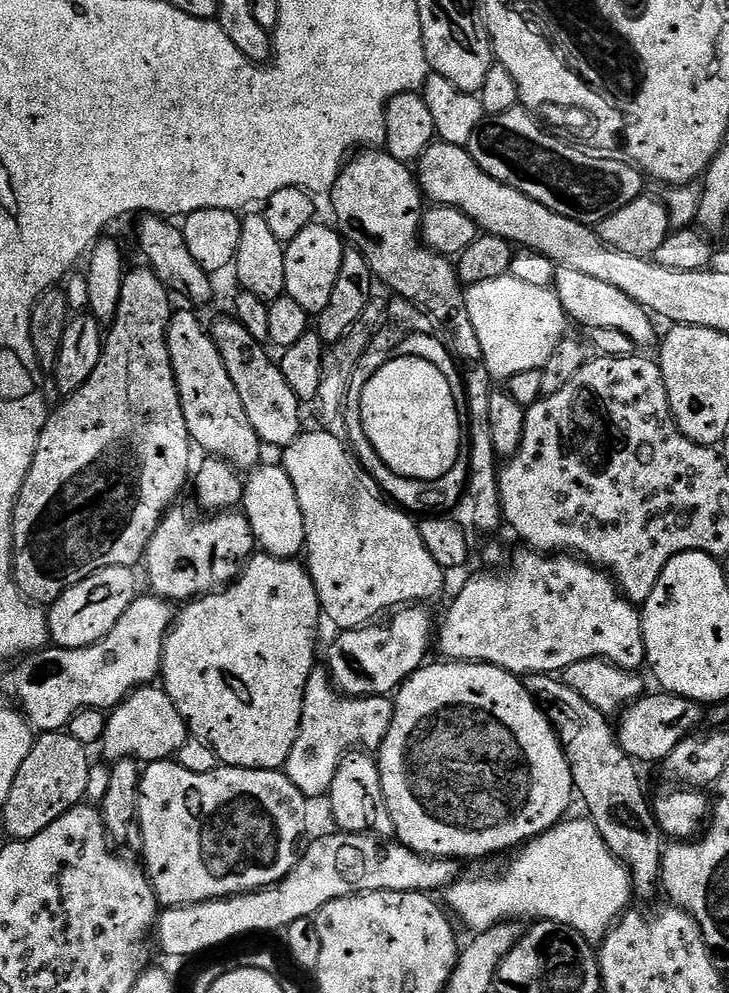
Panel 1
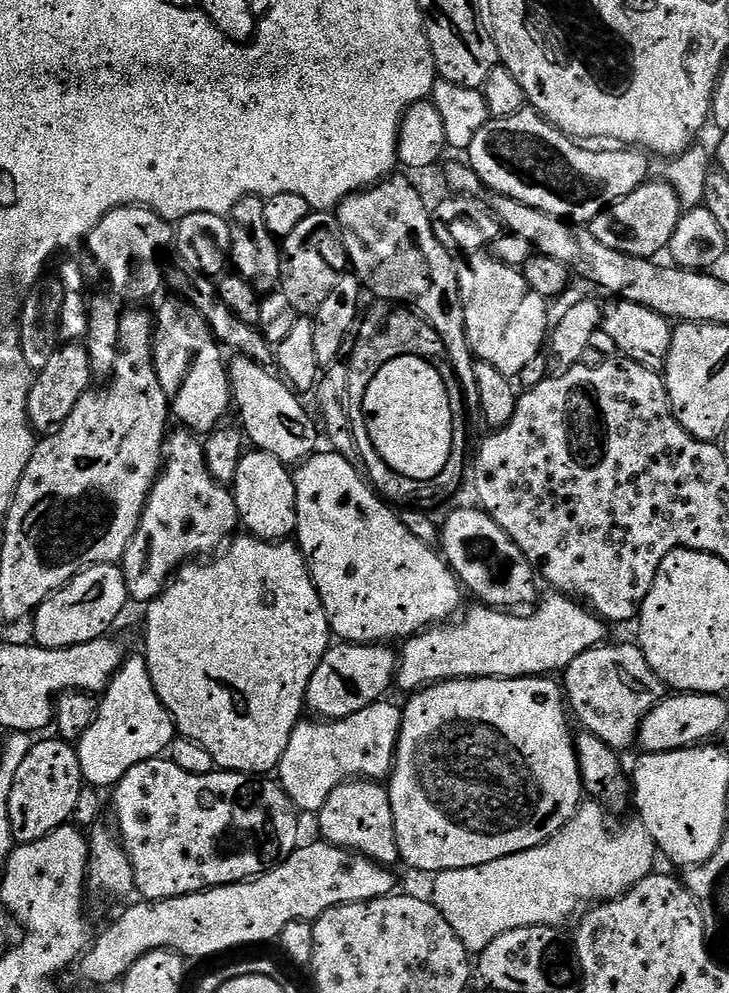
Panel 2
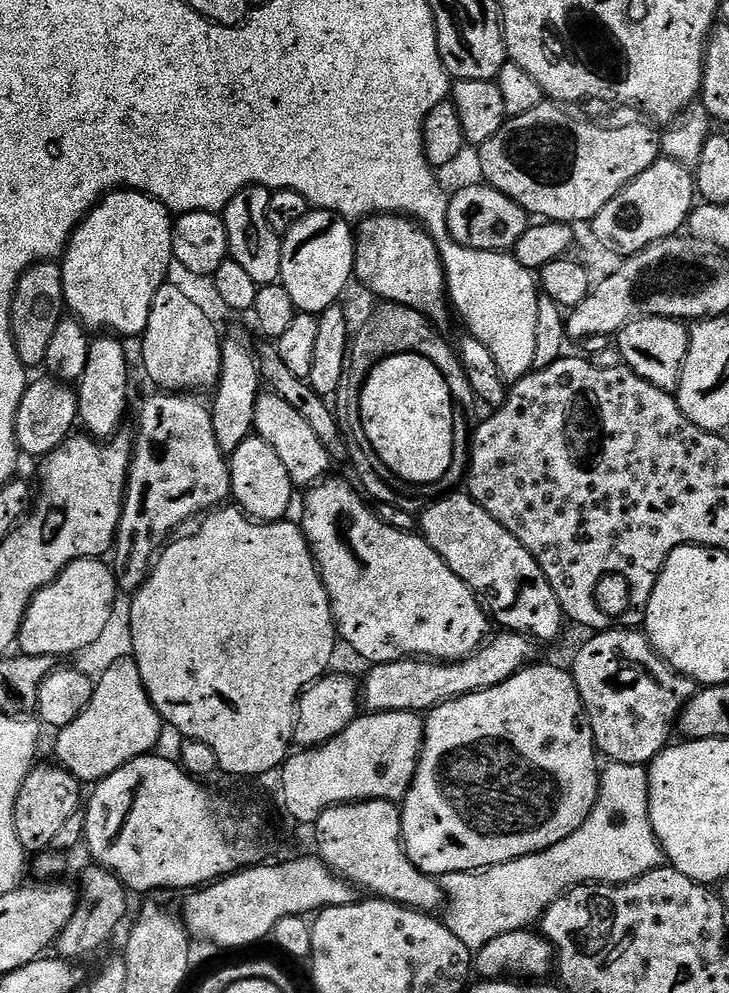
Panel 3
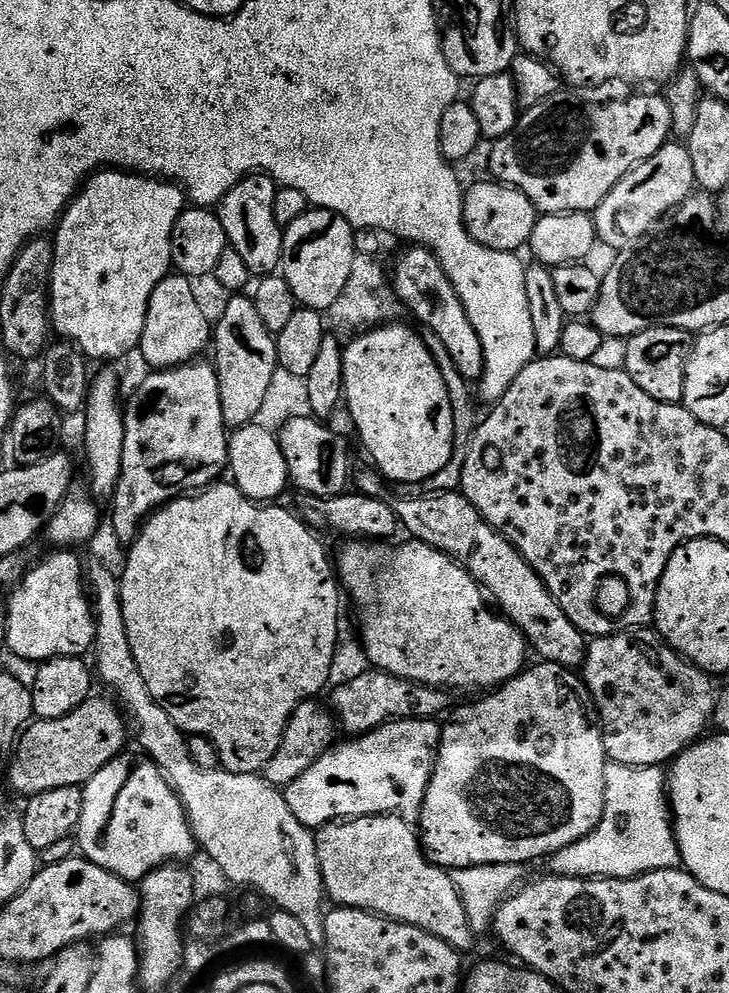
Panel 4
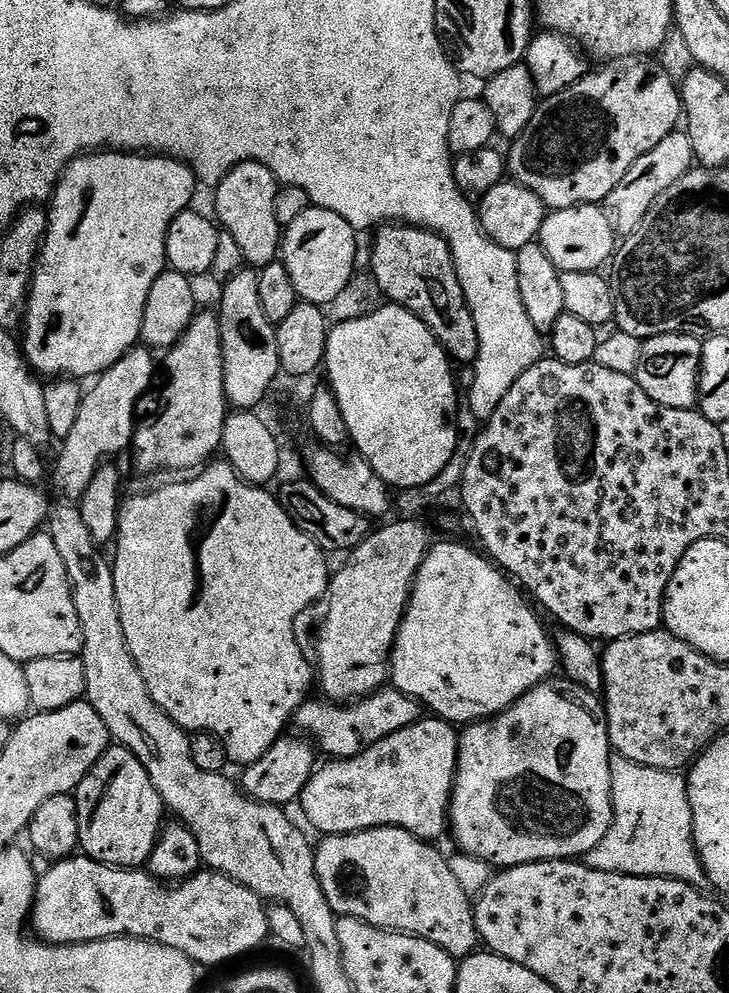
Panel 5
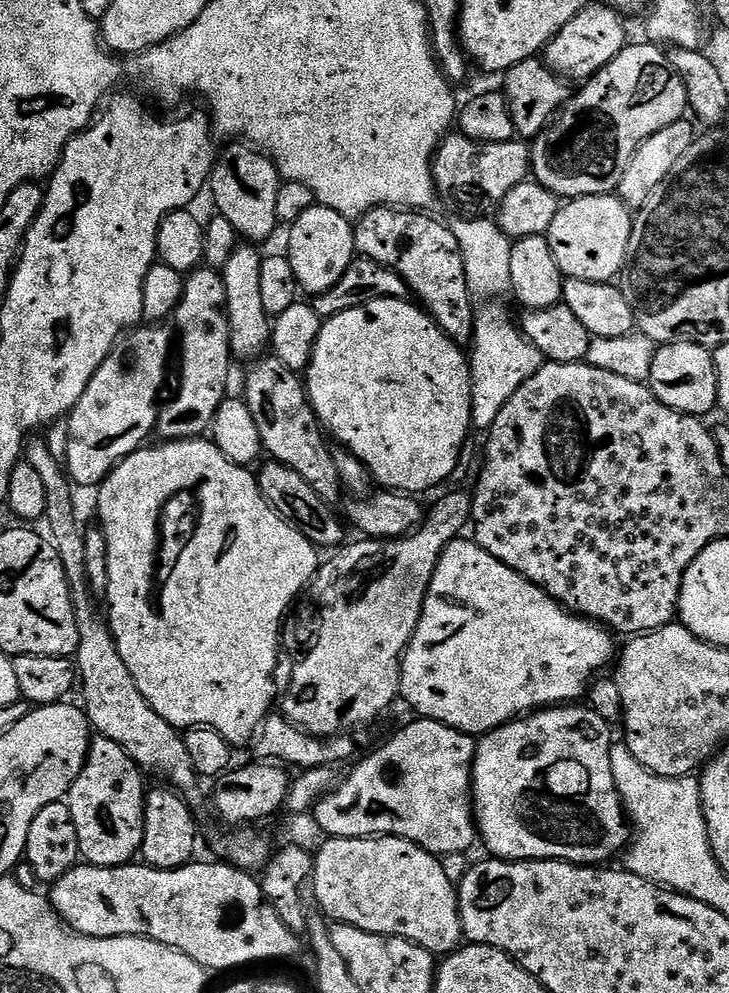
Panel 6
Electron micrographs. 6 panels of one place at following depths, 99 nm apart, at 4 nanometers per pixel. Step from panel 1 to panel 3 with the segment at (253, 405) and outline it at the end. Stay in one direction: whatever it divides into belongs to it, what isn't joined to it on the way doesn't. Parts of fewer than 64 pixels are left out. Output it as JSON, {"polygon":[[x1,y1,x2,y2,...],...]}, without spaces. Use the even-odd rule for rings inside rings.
{"polygon":[[262,394,256,403,254,422,256,423,255,435,261,436,263,440,270,442,270,446,274,446,274,454,282,458,282,466,286,466,297,489,307,490,329,475,328,468,331,469,334,463,314,434,313,427,282,397,275,394]]}

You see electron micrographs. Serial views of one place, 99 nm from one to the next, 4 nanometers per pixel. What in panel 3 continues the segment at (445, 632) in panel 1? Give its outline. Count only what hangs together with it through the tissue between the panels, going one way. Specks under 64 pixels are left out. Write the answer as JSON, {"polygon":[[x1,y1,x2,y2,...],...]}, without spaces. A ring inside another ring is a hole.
{"polygon":[[501,631,501,636,493,635,491,639,487,641,477,652,472,653,471,656,466,660,461,660,459,662,437,662,434,660,429,660,427,658,409,658,407,660,396,660,392,664,373,664,367,670,368,677,362,680,362,704,368,712,419,712,421,714,427,714,432,711,432,709,438,707,440,704,445,704,450,702,456,696,465,696,471,692,477,692,478,690,486,690,487,688,493,688,498,686,502,682,506,682,510,679,515,672,519,672,521,668,525,667,533,659,532,656,532,646,534,646,533,641,526,636,520,635,517,632,512,631]]}

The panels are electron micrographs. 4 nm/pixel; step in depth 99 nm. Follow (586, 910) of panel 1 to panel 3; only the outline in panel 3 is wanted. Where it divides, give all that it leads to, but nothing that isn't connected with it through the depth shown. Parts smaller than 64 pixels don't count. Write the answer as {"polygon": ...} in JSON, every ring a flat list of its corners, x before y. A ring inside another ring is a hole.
{"polygon":[[608,762,605,765,600,774,600,789,594,810,590,810,586,822,582,822,582,826,578,826,570,838,562,838,562,842,541,852,481,868,478,872,455,872,442,877,442,900,446,908,448,904,446,923,458,942,478,950,502,934,519,932,535,925,547,908,569,888,576,888,579,884,629,884,665,863,664,852,650,822,647,767,626,762]]}

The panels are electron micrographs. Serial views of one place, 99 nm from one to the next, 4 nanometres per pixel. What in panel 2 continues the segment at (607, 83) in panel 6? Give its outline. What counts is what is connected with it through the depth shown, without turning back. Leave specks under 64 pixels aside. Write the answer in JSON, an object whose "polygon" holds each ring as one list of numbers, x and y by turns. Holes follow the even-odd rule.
{"polygon":[[525,110,510,114,510,118,490,118,486,126,482,126,478,134,474,134,474,142,470,142,466,150,466,160,478,174,481,185,485,189,493,188,496,196,508,196,519,204,534,206,534,210,542,210,551,216,584,226,599,212,612,207,624,196,641,188,650,176,650,160,643,151,591,152,588,148,591,147,577,142,565,132,558,131,539,112]]}

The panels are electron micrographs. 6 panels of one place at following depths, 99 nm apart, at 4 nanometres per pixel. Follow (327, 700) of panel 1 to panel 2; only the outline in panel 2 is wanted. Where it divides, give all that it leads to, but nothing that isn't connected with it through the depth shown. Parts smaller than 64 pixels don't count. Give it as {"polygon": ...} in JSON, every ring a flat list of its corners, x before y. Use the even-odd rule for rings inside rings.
{"polygon":[[388,703,371,704,362,710,358,710,358,714,347,716,341,720,301,719,294,730,294,734,290,734,290,746,286,750,286,754,282,754,278,769,278,782,283,786,285,794,291,798,292,805,295,808,301,813,319,814,326,798,330,798,330,794,334,794,334,790,339,784,357,778,384,782,391,777,392,766,396,763,396,747,400,741,400,727,404,718,403,715,398,714,398,708]]}

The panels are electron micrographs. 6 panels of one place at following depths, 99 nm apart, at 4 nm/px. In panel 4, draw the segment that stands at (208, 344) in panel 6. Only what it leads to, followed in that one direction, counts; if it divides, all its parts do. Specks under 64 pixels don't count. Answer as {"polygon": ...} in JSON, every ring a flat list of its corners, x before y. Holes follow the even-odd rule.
{"polygon":[[193,362,190,364,181,364,178,368,166,368,163,370,153,371,152,376,148,376,140,384,140,389,133,394,132,397,127,397,126,407,124,409,124,429,126,430,126,442,122,446,122,470,118,478,118,486,116,492,112,495,110,507,112,507,112,532,118,539,124,543,124,546,130,546,136,540,136,535,140,532,140,527,145,520,152,515,158,508,169,504,171,500,177,500,179,496,186,496,195,493,197,490,203,490,210,484,217,483,221,479,220,476,225,475,228,468,228,441,230,439,230,429,224,423,222,418,222,394,218,386,218,374,216,373,215,363,200,364,204,362]]}

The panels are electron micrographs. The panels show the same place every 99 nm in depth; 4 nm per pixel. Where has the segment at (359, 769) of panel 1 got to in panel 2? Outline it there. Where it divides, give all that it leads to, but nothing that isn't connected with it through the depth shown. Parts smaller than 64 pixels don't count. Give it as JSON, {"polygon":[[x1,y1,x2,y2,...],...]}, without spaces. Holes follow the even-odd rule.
{"polygon":[[357,778,347,780,326,798,322,810,318,814,320,832,325,841,349,852,359,852,372,860,394,862,400,860,400,851,396,845,394,830,394,814,390,806,387,787,375,780]]}

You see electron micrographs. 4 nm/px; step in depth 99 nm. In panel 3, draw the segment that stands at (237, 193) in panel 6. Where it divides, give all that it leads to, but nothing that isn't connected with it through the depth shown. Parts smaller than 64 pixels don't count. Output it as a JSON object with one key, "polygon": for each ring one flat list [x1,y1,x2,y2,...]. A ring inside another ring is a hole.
{"polygon":[[260,184,243,188,224,208,222,213,226,234,228,235,228,255,238,266,250,273,250,278,258,285,275,284,280,279,282,270,281,233,270,226,266,210,270,210,272,192]]}

